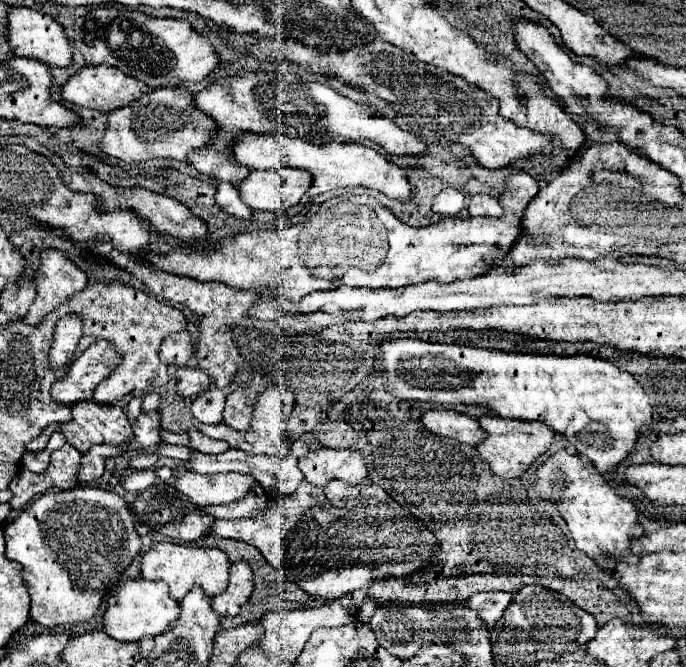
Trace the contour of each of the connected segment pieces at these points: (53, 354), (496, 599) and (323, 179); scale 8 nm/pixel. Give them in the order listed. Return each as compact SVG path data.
M69 314L57 320L53 332L53 344L49 350L51 370L63 370L71 362L75 346L81 340L81 334L83 334L83 320L77 314Z
M493 592L493 594L479 594L479 598L471 598L465 602L471 610L475 610L481 616L481 622L491 628L495 626L505 612L505 606L509 606L513 600L513 594L509 592Z
M241 134L231 144L231 154L241 166L247 166L249 170L269 170L269 168L301 168L307 170L313 176L311 192L313 196L339 190L345 186L369 186L375 190L385 192L389 198L395 200L407 200L411 194L411 184L405 176L405 170L387 162L381 154L377 154L371 148L365 148L361 144L313 144L305 138L291 138L285 134Z

